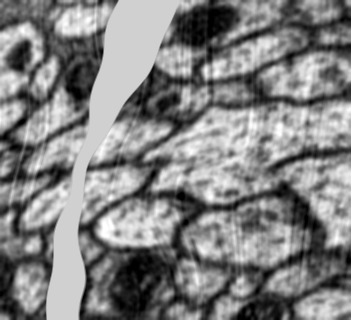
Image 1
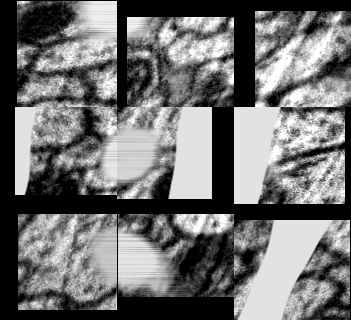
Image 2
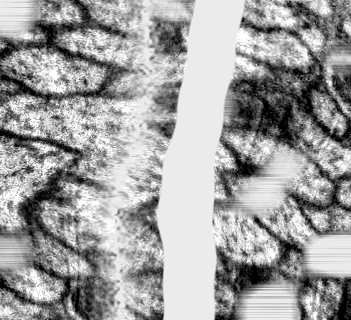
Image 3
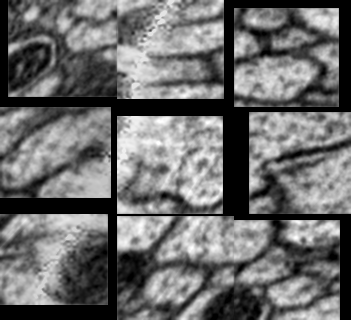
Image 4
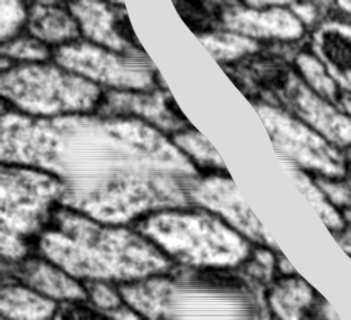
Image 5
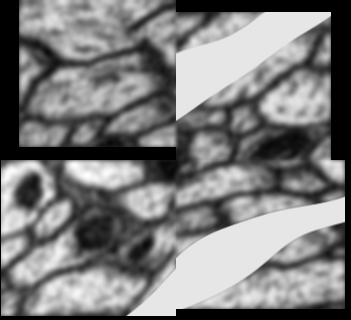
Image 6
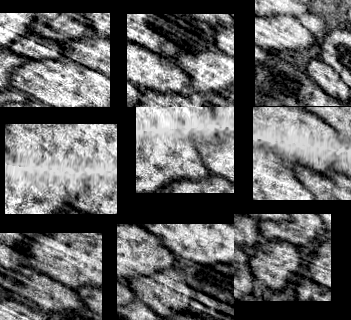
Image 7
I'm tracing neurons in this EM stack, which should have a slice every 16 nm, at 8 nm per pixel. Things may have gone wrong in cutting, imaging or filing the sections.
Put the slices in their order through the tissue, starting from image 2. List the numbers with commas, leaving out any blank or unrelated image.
2, 4, 3, 5, 7, 6, 1

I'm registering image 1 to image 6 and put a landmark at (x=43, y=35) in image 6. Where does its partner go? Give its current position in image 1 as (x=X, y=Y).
(x=186, y=188)

